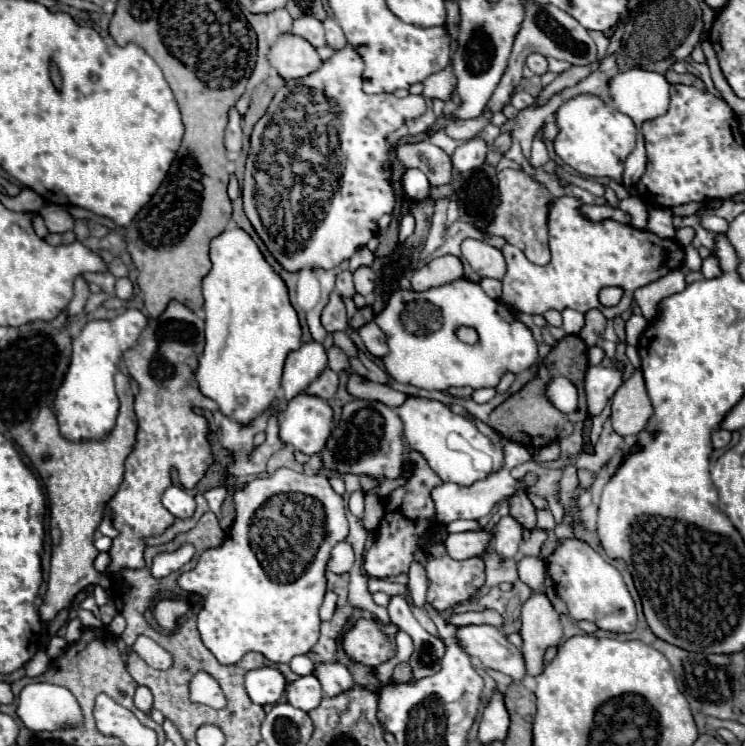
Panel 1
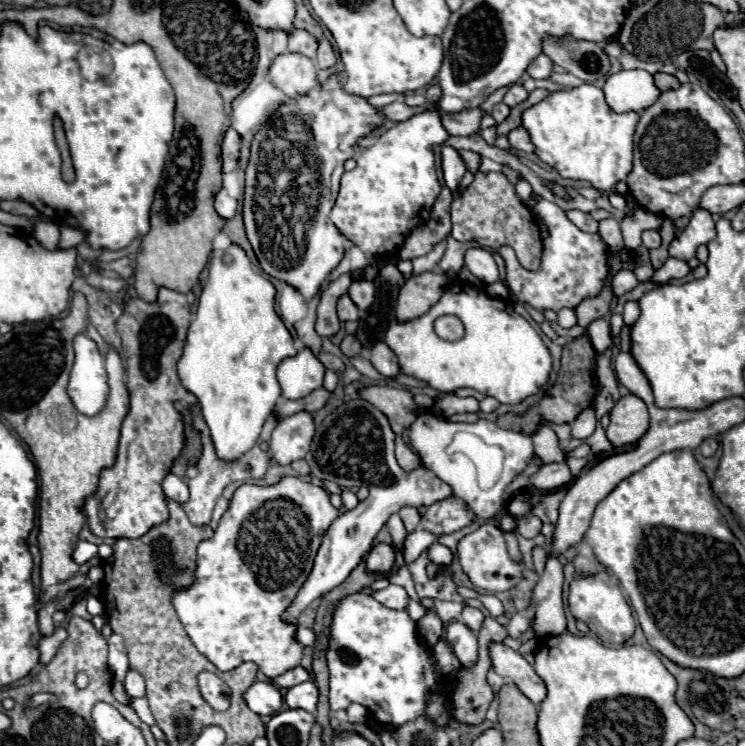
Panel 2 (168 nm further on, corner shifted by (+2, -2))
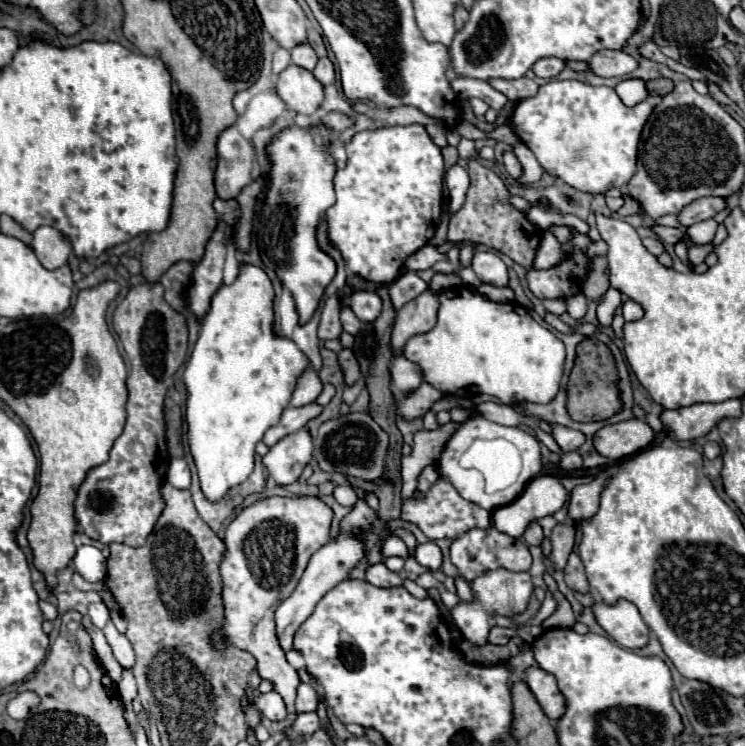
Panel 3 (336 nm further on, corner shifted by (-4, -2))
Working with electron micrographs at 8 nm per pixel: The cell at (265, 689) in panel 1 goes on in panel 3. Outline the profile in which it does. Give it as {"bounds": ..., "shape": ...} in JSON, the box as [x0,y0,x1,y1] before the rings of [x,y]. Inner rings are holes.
{"bounds":[254,691,286,721],"shape":[[[274,691],[256,697],[254,705],[260,711],[260,715],[270,721],[282,721],[286,717],[286,705],[282,703],[282,697]]]}

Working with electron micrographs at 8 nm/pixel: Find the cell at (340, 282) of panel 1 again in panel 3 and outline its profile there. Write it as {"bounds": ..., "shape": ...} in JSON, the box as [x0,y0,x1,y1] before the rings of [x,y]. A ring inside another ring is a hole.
{"bounds":[340,307,360,335],"shape":[[[344,307],[342,309],[342,313],[340,313],[340,321],[342,321],[342,327],[344,327],[344,331],[348,331],[350,335],[356,335],[358,331],[360,331],[360,321],[358,321],[358,317],[354,315],[354,311],[350,309],[350,307]]]}

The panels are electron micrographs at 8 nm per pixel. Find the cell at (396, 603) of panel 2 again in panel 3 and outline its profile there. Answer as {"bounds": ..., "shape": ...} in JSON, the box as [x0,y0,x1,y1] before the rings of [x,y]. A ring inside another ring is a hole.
{"bounds":[366,563,402,587],"shape":[[[374,563],[366,567],[366,581],[370,581],[376,587],[390,587],[390,585],[402,585],[402,579],[398,573],[390,571],[384,563]]]}

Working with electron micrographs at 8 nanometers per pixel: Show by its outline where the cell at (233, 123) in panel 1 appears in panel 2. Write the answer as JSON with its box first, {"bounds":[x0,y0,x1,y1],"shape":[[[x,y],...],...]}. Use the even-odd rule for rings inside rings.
{"bounds":[222,129,240,171],"shape":[[[228,129],[224,143],[222,143],[222,161],[224,161],[224,171],[234,171],[240,155],[240,135],[236,129]]]}

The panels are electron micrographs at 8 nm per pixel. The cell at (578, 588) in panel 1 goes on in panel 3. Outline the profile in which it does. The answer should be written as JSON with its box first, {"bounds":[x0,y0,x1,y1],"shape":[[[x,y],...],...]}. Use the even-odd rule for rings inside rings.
{"bounds":[594,601,650,649],"shape":[[[618,601],[614,607],[606,603],[596,603],[594,615],[598,623],[606,629],[614,641],[626,649],[640,649],[648,645],[650,629],[644,623],[640,611],[630,601]]]}

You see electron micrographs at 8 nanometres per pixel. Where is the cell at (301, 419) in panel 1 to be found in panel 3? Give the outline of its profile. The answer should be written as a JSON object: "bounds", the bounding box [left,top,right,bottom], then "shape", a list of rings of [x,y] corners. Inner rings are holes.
{"bounds":[262,429,312,485],"shape":[[[306,429],[286,435],[262,457],[262,465],[276,485],[294,483],[312,457],[312,437]]]}

